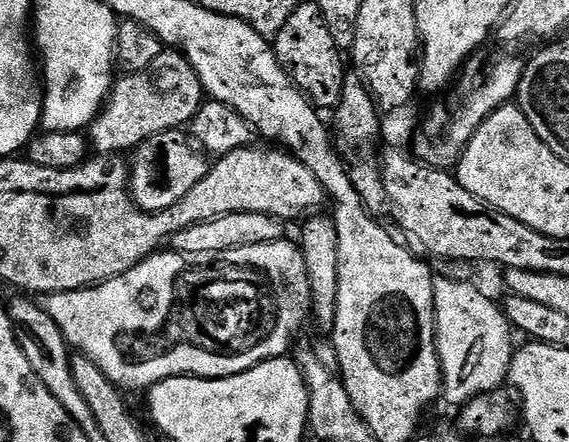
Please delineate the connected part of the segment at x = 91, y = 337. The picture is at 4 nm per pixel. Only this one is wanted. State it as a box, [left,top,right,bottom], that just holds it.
[42,238,312,389]

